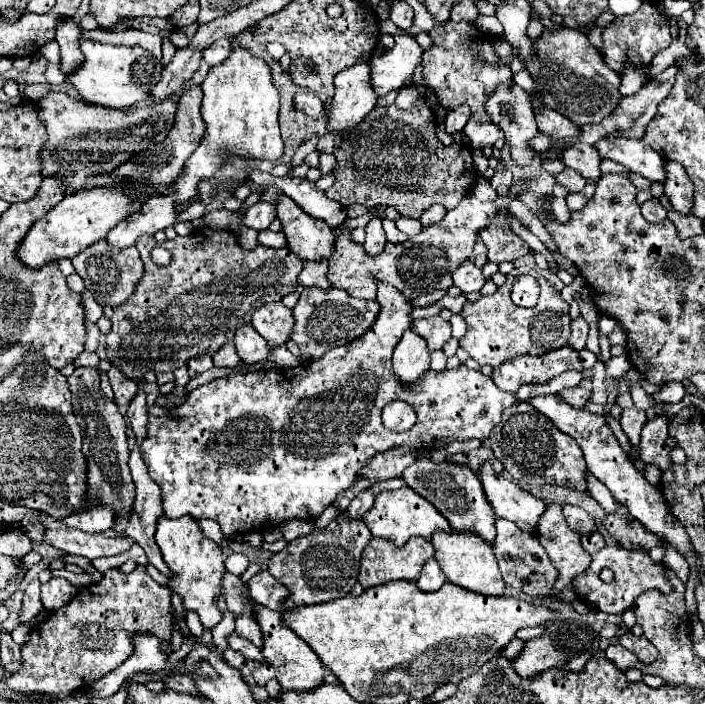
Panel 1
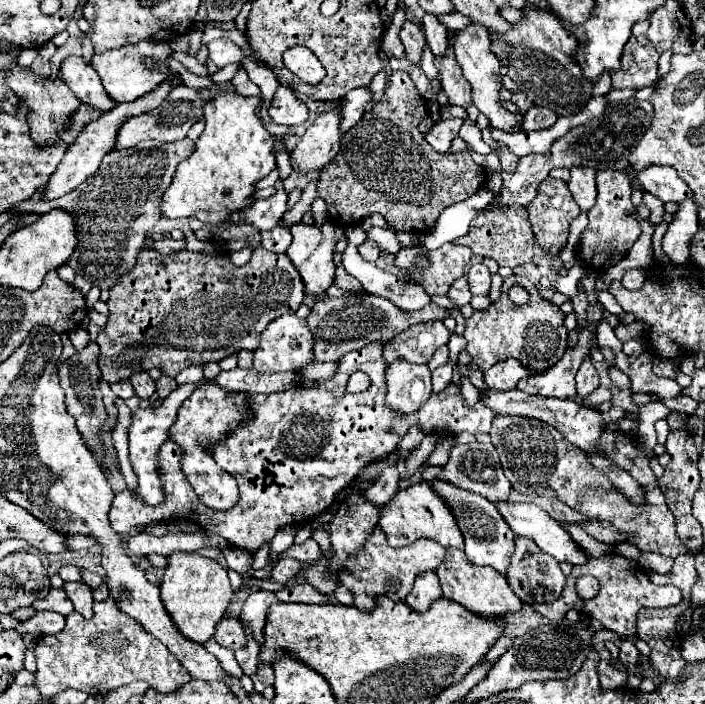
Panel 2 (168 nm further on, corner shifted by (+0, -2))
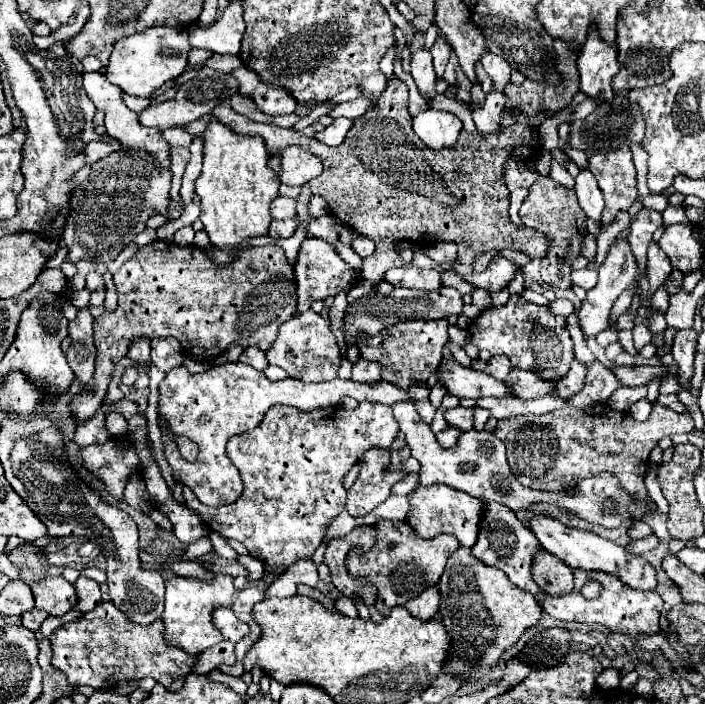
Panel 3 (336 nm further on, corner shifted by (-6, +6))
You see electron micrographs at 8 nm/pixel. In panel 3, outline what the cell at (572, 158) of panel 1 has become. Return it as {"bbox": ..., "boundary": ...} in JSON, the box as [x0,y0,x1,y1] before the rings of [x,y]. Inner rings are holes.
{"bbox":[574,168,604,224],"boundary":[[[582,168],[580,174],[576,176],[574,192],[578,196],[578,204],[582,206],[584,214],[596,220],[596,224],[600,224],[600,214],[604,210],[604,196],[598,188],[598,182],[594,180],[594,174],[588,168]]]}

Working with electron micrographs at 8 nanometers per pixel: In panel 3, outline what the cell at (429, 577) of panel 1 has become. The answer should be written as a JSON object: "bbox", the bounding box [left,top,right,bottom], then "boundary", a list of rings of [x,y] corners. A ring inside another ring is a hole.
{"bbox":[406,586,440,620],"boundary":[[[438,586],[434,588],[426,588],[426,592],[422,592],[422,596],[416,596],[414,600],[410,600],[410,604],[406,604],[408,612],[420,620],[430,620],[436,616],[438,608],[440,608],[440,592]]]}

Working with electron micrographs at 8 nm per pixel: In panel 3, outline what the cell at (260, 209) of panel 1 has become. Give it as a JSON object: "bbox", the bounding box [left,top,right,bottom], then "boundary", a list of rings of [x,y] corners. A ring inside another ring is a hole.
{"bbox":[270,196,296,220],"boundary":[[[278,196],[272,200],[272,206],[270,206],[270,214],[274,220],[284,220],[284,218],[292,218],[296,214],[296,202],[292,198],[284,198],[284,196]]]}

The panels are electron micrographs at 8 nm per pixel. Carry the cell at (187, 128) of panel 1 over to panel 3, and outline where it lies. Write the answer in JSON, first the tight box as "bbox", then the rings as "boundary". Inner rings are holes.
{"bbox":[62,150,172,262],"boundary":[[[116,150],[92,164],[90,176],[70,196],[70,216],[66,218],[62,240],[68,244],[68,260],[112,262],[134,238],[146,230],[146,220],[170,208],[172,170],[158,172],[146,156]]]}

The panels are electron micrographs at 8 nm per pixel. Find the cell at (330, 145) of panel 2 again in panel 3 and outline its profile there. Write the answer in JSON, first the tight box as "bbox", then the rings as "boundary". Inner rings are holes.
{"bbox":[280,146,322,186],"boundary":[[[288,146],[282,150],[280,182],[288,186],[302,186],[322,174],[322,160],[306,148]]]}

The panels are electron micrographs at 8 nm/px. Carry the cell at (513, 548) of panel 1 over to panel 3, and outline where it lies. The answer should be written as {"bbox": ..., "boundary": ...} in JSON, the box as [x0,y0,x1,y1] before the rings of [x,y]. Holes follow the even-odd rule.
{"bbox":[532,548,572,596],"boundary":[[[540,548],[532,560],[534,582],[550,596],[554,592],[572,592],[572,572],[560,560],[554,560],[550,552]]]}

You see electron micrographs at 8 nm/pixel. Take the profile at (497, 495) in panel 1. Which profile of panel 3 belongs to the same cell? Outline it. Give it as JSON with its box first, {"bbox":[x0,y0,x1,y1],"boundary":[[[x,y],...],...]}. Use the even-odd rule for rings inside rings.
{"bbox":[528,514,658,590],"boundary":[[[536,514],[528,520],[530,530],[540,540],[540,546],[552,554],[556,554],[560,560],[564,560],[570,568],[586,568],[586,570],[604,570],[610,574],[616,574],[624,584],[636,590],[654,590],[658,586],[656,572],[652,564],[644,556],[632,556],[622,546],[586,530],[568,528],[560,520],[554,520],[544,514]]]}

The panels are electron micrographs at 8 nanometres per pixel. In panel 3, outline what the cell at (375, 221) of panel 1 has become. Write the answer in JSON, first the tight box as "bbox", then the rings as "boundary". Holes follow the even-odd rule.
{"bbox":[354,235,376,258],"boundary":[[[360,235],[354,240],[354,252],[356,252],[358,256],[366,258],[366,256],[374,254],[374,250],[376,250],[376,242],[374,242],[372,238]]]}

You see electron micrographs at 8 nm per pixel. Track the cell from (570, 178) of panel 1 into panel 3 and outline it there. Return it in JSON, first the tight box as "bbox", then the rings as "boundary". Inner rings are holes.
{"bbox":[520,176,586,288],"boundary":[[[540,176],[532,184],[530,194],[520,208],[520,218],[524,226],[530,226],[550,238],[546,256],[542,258],[542,282],[552,288],[570,288],[570,264],[580,256],[580,242],[586,236],[586,214],[582,212],[582,208],[578,208],[574,190],[554,182],[550,176]]]}

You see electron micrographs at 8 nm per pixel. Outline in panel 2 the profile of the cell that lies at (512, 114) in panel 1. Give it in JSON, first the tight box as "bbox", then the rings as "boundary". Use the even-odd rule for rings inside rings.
{"bbox":[452,22,522,130],"boundary":[[[470,22],[466,28],[452,32],[452,38],[454,38],[452,48],[454,48],[454,54],[456,54],[456,62],[460,64],[464,78],[472,86],[472,102],[482,114],[486,114],[486,118],[490,120],[490,126],[498,128],[498,130],[510,130],[516,124],[522,124],[522,116],[512,114],[512,112],[508,112],[506,108],[500,106],[500,94],[498,94],[498,90],[502,88],[502,80],[498,76],[500,62],[490,52],[488,30],[478,22]]]}

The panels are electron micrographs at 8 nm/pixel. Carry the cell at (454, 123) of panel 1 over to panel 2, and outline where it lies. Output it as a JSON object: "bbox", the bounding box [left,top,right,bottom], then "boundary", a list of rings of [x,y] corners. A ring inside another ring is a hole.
{"bbox":[424,118,462,154],"boundary":[[[450,118],[450,120],[440,120],[436,122],[428,132],[424,132],[424,140],[440,154],[448,152],[452,146],[452,140],[458,136],[458,130],[462,126],[460,118]]]}

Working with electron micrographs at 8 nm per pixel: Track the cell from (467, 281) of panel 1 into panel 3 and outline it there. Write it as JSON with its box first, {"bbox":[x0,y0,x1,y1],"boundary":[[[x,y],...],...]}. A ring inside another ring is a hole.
{"bbox":[472,256,520,292],"boundary":[[[496,256],[496,258],[492,258],[492,262],[488,264],[488,268],[482,274],[472,276],[472,284],[478,288],[484,288],[488,292],[498,292],[498,290],[506,288],[506,284],[514,278],[514,274],[518,270],[520,268],[512,260]]]}

